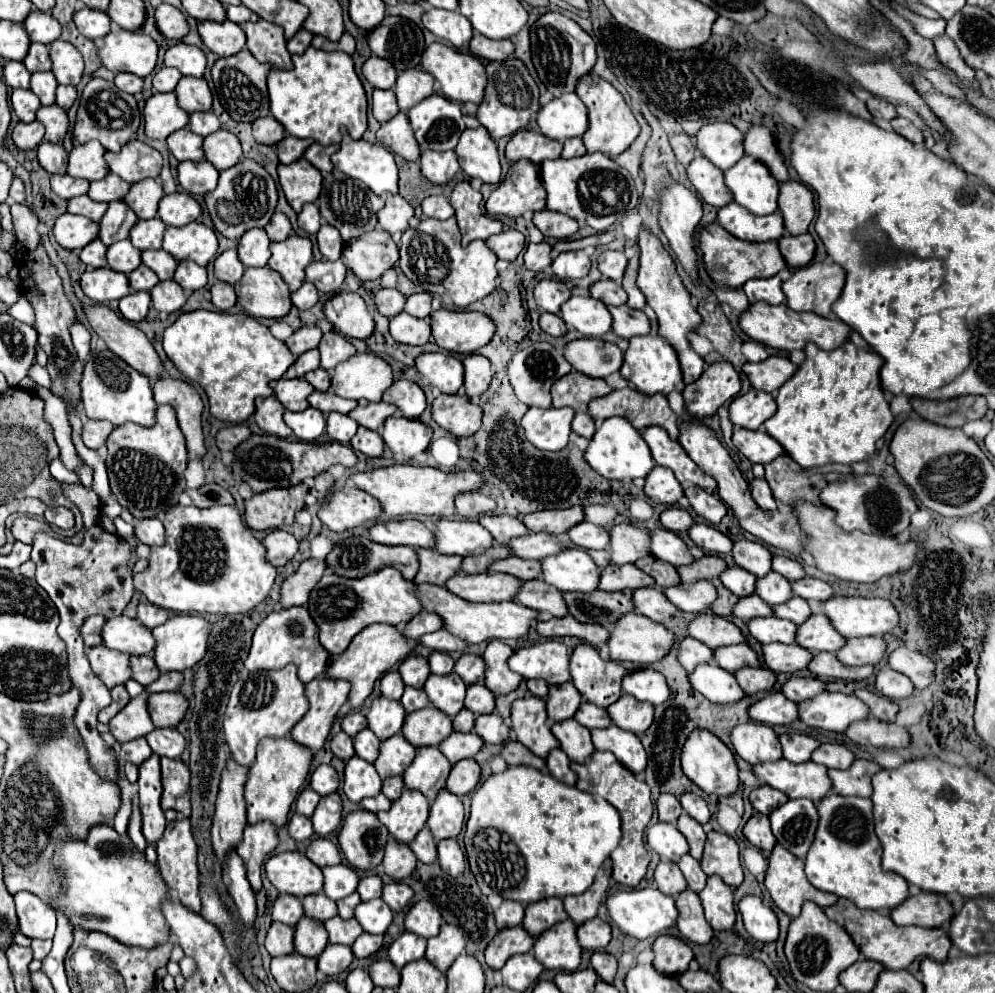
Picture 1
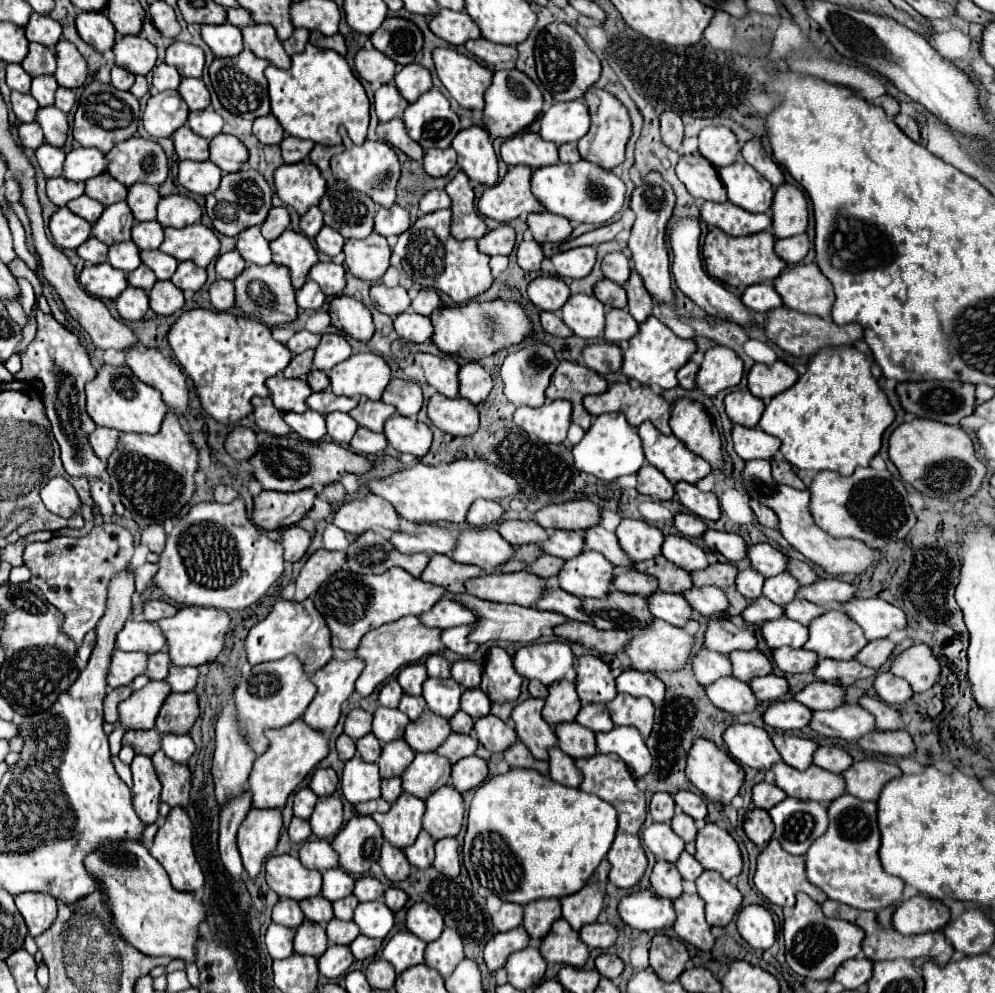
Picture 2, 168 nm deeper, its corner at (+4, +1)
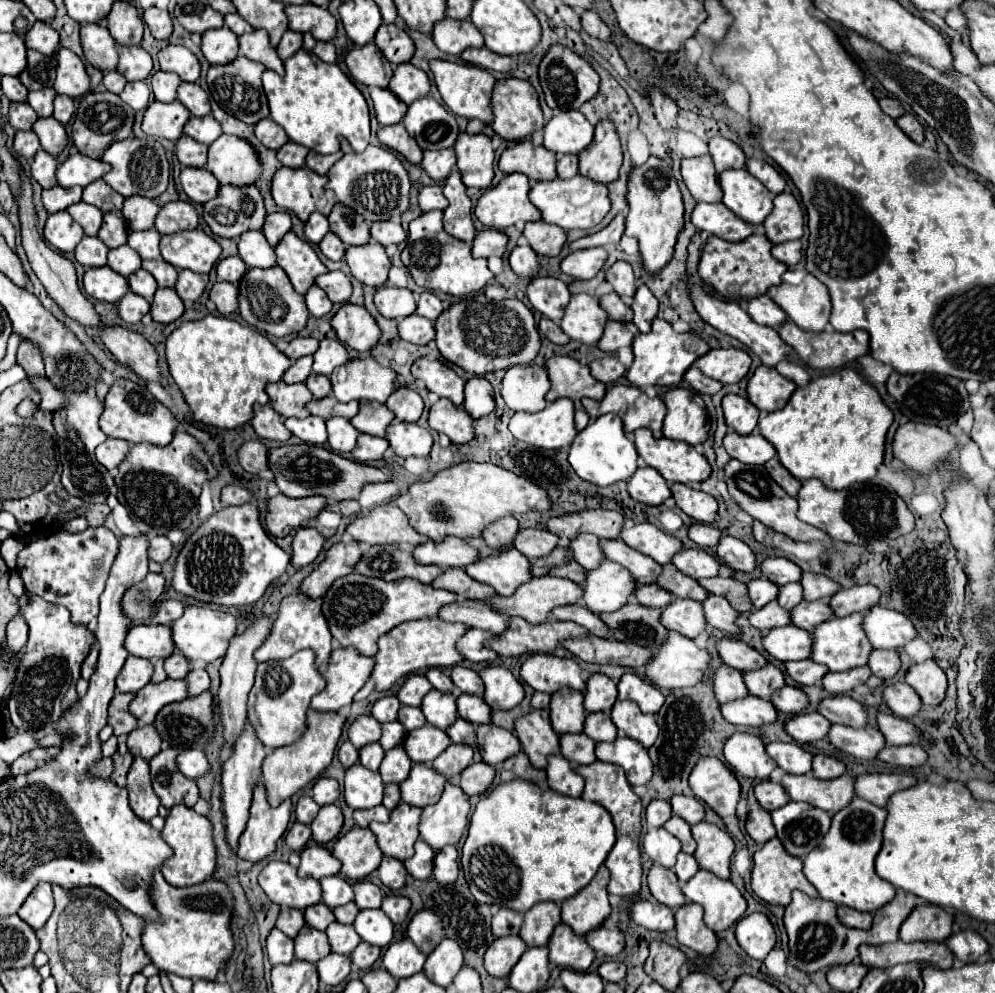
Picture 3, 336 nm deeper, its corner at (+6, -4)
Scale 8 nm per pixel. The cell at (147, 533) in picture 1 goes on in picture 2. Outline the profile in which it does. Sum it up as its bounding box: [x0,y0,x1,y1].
[141,523,165,553]

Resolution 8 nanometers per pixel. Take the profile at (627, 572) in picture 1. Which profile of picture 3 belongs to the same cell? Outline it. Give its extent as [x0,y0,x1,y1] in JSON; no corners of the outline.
[635,584,673,608]

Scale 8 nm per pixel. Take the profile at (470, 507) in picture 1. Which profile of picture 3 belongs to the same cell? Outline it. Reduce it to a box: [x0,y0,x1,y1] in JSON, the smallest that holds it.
[483,516,519,550]

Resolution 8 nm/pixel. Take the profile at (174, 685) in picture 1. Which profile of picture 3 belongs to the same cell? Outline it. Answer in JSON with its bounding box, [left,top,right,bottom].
[187,666,209,696]

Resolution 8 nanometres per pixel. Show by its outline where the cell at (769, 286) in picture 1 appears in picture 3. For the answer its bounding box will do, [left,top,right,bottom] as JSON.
[747,294,787,328]

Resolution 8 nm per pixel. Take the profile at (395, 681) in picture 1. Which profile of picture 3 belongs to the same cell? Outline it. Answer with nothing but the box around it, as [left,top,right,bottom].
[373,696,401,724]

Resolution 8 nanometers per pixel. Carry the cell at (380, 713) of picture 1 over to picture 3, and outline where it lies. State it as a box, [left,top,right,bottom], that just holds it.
[379,722,405,750]

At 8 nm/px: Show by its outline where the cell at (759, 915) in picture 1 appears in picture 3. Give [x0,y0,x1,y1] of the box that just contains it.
[737,914,775,960]

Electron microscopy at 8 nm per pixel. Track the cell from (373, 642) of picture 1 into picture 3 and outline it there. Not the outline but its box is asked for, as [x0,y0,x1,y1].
[371,618,469,690]

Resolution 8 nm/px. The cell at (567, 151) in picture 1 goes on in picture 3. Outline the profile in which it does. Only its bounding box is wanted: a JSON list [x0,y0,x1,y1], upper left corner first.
[557,154,579,178]

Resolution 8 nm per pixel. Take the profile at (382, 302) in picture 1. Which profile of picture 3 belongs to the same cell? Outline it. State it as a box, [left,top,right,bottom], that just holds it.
[375,286,415,320]

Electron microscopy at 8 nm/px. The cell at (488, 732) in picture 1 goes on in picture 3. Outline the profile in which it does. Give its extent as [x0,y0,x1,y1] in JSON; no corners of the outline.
[477,724,521,766]

